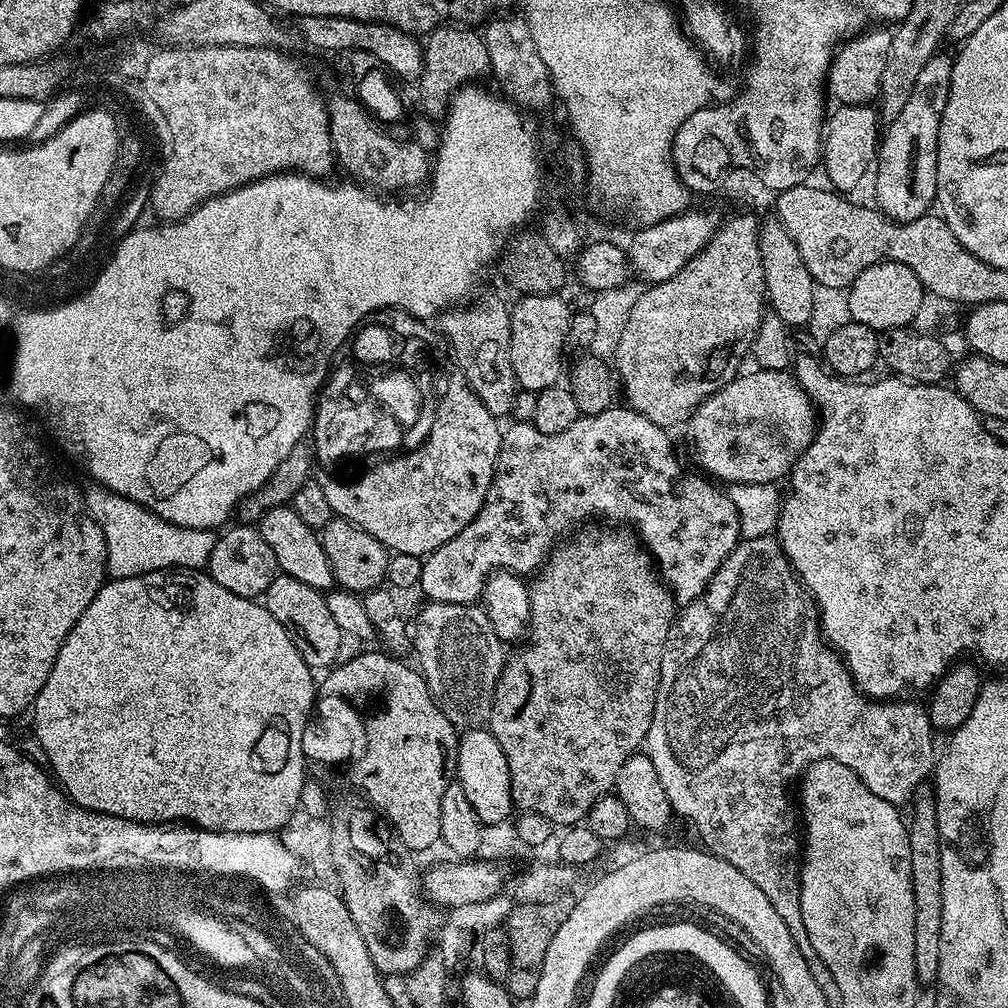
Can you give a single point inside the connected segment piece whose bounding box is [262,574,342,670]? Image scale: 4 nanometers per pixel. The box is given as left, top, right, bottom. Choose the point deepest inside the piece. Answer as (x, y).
(302, 610)

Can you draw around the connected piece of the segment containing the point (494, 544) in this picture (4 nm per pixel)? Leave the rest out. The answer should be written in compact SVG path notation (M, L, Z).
M613 406L597 416L581 416L570 430L562 430L562 434L542 434L531 422L512 422L509 428L503 429L492 485L480 513L461 532L454 534L450 542L423 557L419 591L424 591L433 604L476 604L483 597L484 583L492 573L514 572L521 578L531 577L540 571L571 524L601 516L608 520L604 522L634 526L640 543L652 557L661 580L671 588L677 605L691 604L704 595L714 574L718 574L728 555L740 543L739 514L723 487L703 475L684 472L668 436L671 435L650 422L650 418L627 406Z

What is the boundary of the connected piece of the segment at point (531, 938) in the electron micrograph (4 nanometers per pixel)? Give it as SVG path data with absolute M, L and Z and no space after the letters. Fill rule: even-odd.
M568 894L554 896L550 900L543 900L537 904L515 905L516 909L508 916L506 931L510 942L510 954L512 955L512 969L506 981L506 987L513 1001L531 1001L533 994L538 990L538 978L542 978L542 966L546 962L547 950L550 942L558 933L559 927L570 917L574 910L576 900Z

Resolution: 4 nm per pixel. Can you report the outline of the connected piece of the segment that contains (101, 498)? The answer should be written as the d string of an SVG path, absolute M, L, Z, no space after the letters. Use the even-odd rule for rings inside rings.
M97 484L91 487L85 489L84 501L106 538L106 568L111 577L120 579L158 571L200 570L207 565L218 539L211 529L182 527L166 522L133 500Z

